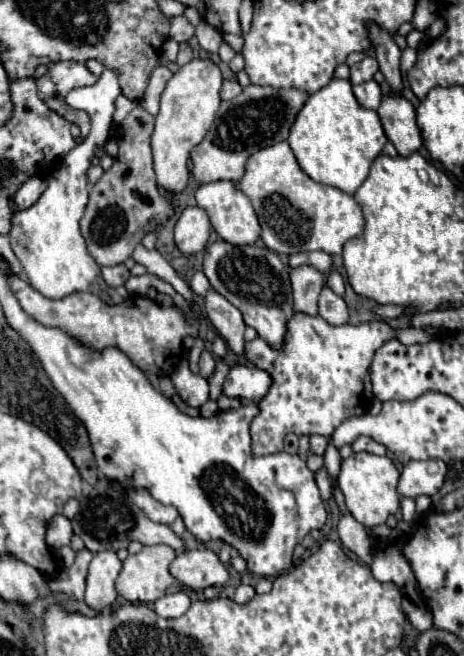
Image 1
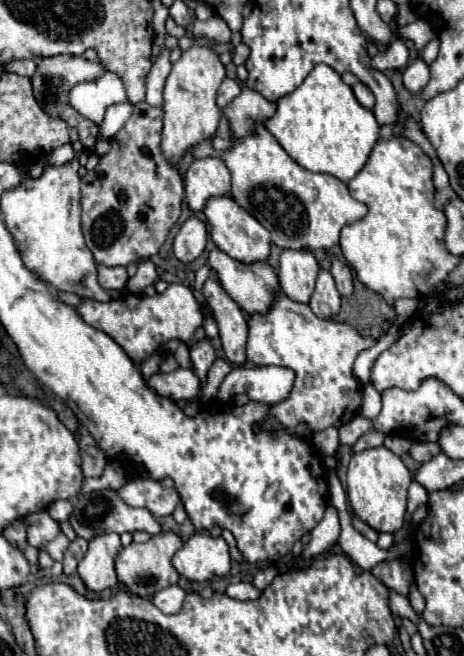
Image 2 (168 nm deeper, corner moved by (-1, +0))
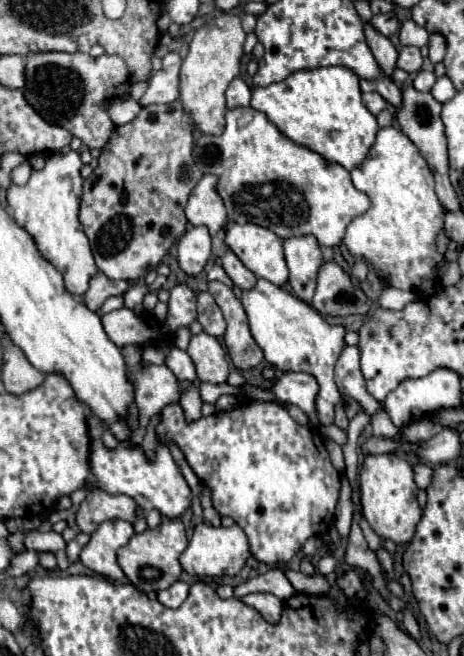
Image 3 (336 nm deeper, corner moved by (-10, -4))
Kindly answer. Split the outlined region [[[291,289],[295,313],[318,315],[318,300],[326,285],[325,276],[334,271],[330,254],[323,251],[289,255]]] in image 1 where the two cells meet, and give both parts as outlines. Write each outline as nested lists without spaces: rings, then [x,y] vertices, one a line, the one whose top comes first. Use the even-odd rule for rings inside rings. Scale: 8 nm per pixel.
[[[323,251],[298,252],[289,255],[288,271],[295,270],[301,266],[313,266],[324,276],[334,271],[333,262],[330,254]]]
[[[301,266],[290,271],[290,279],[295,313],[317,316],[325,276],[313,266]]]

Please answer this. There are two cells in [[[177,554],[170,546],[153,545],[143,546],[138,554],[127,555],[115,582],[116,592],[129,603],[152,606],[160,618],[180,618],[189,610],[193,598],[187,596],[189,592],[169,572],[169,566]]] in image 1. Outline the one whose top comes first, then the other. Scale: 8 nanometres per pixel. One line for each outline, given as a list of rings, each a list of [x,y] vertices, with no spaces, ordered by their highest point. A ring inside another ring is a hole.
[[[153,545],[143,546],[138,554],[127,555],[115,582],[116,592],[129,603],[152,606],[159,598],[186,590],[169,572],[169,566],[177,554],[170,546]]]
[[[187,590],[170,594],[164,598],[159,598],[152,605],[154,612],[159,615],[160,618],[180,618],[183,616],[192,604],[193,598],[187,596]]]

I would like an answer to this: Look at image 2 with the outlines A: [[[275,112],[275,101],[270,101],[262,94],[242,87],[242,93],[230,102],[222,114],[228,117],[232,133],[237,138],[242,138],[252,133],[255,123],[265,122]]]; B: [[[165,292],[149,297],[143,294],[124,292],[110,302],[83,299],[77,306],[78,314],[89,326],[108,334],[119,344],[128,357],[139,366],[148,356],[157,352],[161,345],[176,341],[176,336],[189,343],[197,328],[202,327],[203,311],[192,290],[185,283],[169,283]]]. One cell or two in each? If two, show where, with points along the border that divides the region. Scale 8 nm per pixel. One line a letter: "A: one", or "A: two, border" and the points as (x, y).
A: one
B: one

